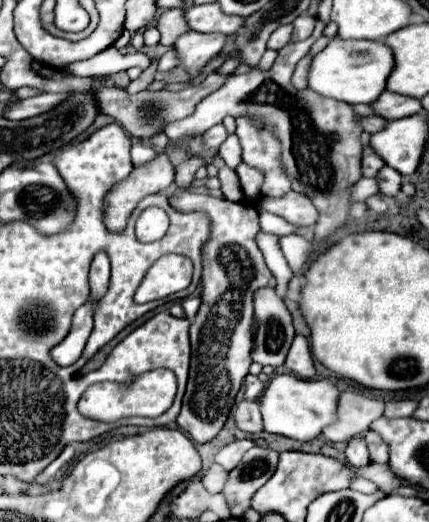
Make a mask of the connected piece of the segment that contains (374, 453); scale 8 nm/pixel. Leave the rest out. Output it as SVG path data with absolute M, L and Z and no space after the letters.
M365 431L363 439L367 443L369 455L371 455L371 463L387 463L387 445L381 441L381 437L377 437L377 433L373 431Z

